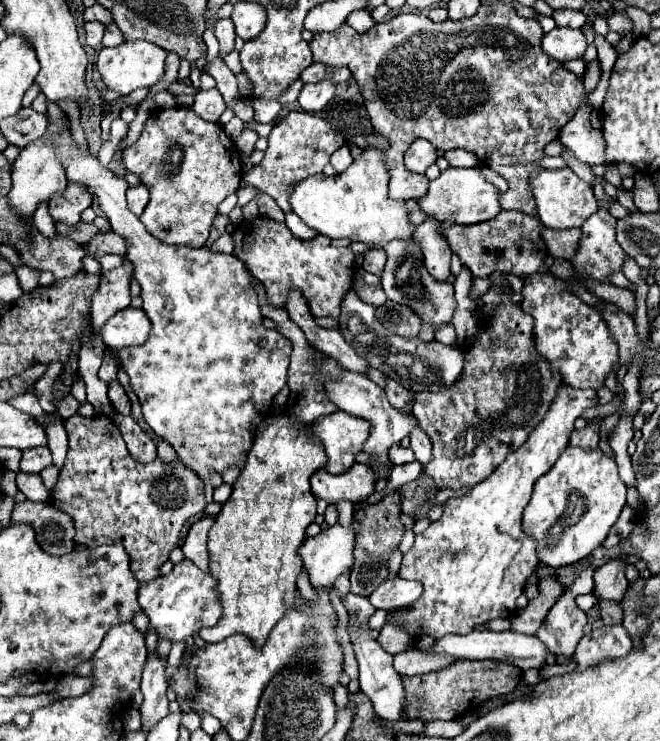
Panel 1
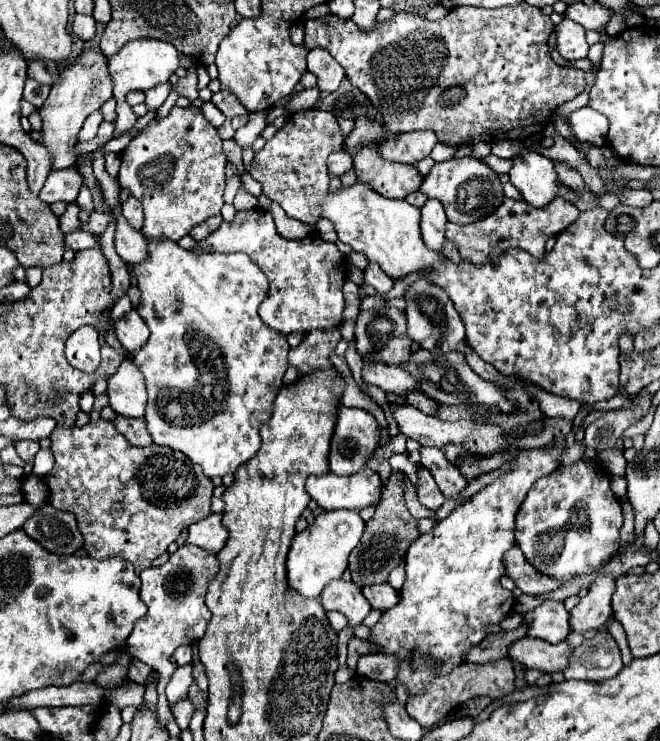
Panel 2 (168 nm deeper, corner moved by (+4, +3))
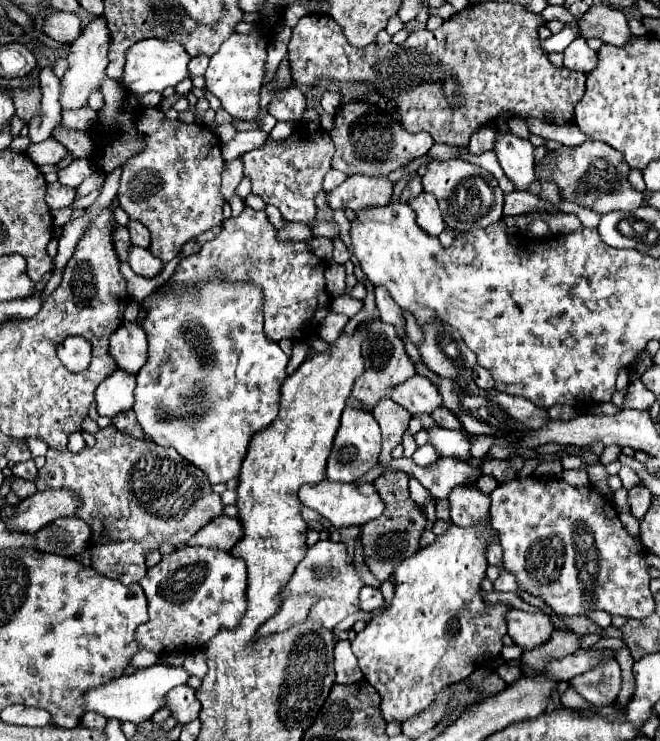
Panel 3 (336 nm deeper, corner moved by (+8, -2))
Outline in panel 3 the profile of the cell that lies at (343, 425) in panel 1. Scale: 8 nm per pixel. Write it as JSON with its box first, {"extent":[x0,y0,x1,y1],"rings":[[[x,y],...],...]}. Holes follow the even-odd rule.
{"extent":[327,408,381,482],"rings":[[[345,408],[341,416],[341,426],[335,434],[331,456],[327,460],[327,478],[335,482],[357,480],[379,462],[379,452],[381,452],[381,430],[373,414],[357,408]]]}

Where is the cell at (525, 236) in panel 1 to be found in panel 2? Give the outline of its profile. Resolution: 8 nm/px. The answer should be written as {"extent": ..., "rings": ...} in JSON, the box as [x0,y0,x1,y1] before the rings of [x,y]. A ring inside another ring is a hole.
{"extent":[445,199,579,265],"rings":[[[505,199],[487,219],[479,219],[479,223],[469,223],[469,225],[447,223],[445,237],[457,245],[461,259],[469,261],[473,265],[489,263],[489,259],[495,261],[507,249],[523,249],[523,251],[531,253],[533,257],[543,259],[547,239],[553,235],[559,235],[577,217],[579,217],[579,209],[565,199],[555,199],[553,203],[549,203],[543,209],[535,209],[525,201]]]}

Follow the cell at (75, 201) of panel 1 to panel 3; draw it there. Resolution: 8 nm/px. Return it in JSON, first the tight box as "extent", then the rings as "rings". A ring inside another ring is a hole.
{"extent":[45,182,75,208],"rings":[[[59,182],[47,186],[45,202],[47,202],[49,208],[67,208],[67,206],[73,204],[73,200],[75,200],[75,190],[73,188],[67,188]]]}

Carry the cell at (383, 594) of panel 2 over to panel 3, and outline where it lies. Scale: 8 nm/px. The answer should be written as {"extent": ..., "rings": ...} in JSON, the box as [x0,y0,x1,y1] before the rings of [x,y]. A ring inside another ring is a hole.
{"extent":[359,586,383,612],"rings":[[[363,586],[361,594],[359,594],[359,608],[365,612],[373,612],[377,608],[381,608],[383,604],[383,596],[379,588],[371,588],[371,586]]]}

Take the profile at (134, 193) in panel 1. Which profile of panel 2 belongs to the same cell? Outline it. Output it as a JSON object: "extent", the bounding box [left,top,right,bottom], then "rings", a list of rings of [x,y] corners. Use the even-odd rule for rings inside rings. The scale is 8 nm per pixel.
{"extent":[121,195,143,231],"rings":[[[129,195],[121,209],[123,209],[123,217],[131,223],[131,227],[135,227],[139,231],[141,225],[143,225],[143,207],[141,207],[139,199],[135,199],[133,195]]]}

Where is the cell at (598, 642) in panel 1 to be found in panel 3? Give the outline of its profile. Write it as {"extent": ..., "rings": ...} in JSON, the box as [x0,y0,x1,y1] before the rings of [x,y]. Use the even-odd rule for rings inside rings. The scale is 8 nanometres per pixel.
{"extent":[569,660,621,706],"rings":[[[603,660],[597,668],[573,678],[569,684],[577,688],[591,706],[611,706],[621,690],[621,670],[617,660]]]}

